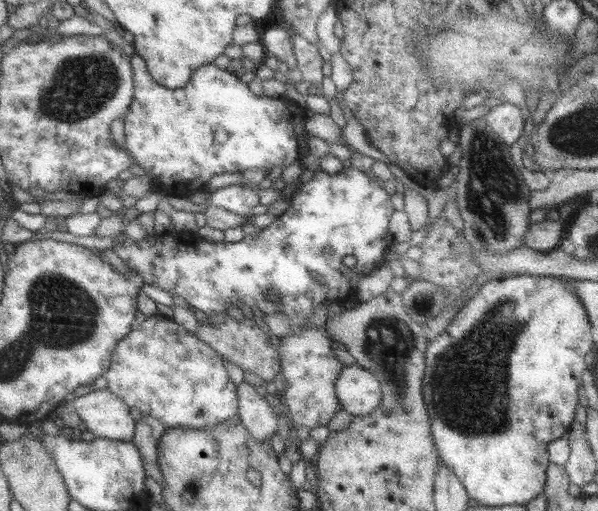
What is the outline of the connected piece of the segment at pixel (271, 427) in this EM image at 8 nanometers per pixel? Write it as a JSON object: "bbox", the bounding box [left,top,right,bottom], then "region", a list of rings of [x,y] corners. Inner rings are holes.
{"bbox":[239,382,280,441],"region":[[[250,382],[239,384],[239,395],[243,423],[259,441],[269,441],[280,428],[275,406]]]}

